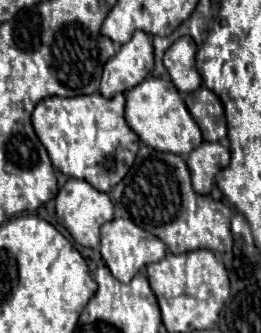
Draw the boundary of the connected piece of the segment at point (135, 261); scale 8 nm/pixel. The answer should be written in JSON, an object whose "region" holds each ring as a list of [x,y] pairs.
{"region":[[[114,218],[106,222],[100,228],[100,232],[102,232],[102,240],[100,240],[102,258],[110,268],[110,272],[114,274],[114,278],[118,278],[120,282],[130,282],[144,266],[162,260],[162,256],[166,254],[166,244],[162,240],[158,240],[154,234],[142,230],[132,220],[126,218]]]}

